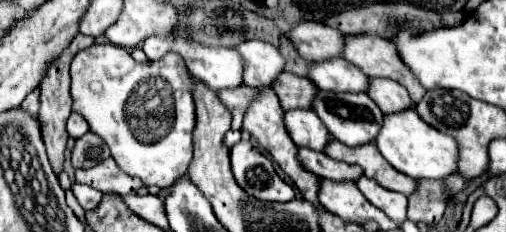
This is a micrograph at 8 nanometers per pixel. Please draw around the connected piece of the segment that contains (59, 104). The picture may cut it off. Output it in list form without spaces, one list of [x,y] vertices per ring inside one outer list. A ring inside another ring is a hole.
[[[80,34],[78,38],[70,42],[70,46],[60,54],[60,58],[48,68],[44,80],[40,82],[40,110],[38,110],[38,120],[42,124],[42,138],[48,150],[48,158],[50,164],[54,168],[56,174],[62,172],[62,164],[64,164],[64,150],[66,150],[66,140],[68,140],[68,132],[66,132],[66,120],[72,112],[72,98],[70,98],[70,62],[76,56],[76,52],[92,46],[96,42],[96,38]]]

